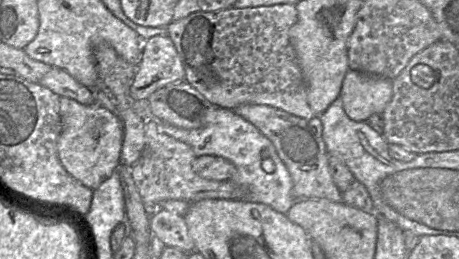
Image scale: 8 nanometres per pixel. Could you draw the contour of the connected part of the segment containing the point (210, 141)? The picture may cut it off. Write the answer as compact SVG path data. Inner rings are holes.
M212 104L206 112L204 126L198 129L182 129L163 121L158 122L161 132L189 145L196 157L212 155L230 161L235 166L235 173L230 181L245 193L245 198L236 200L263 203L283 214L286 214L295 203L290 172L279 157L274 144L234 110ZM267 158L272 159L275 165L274 171L270 173L262 168L262 161Z

